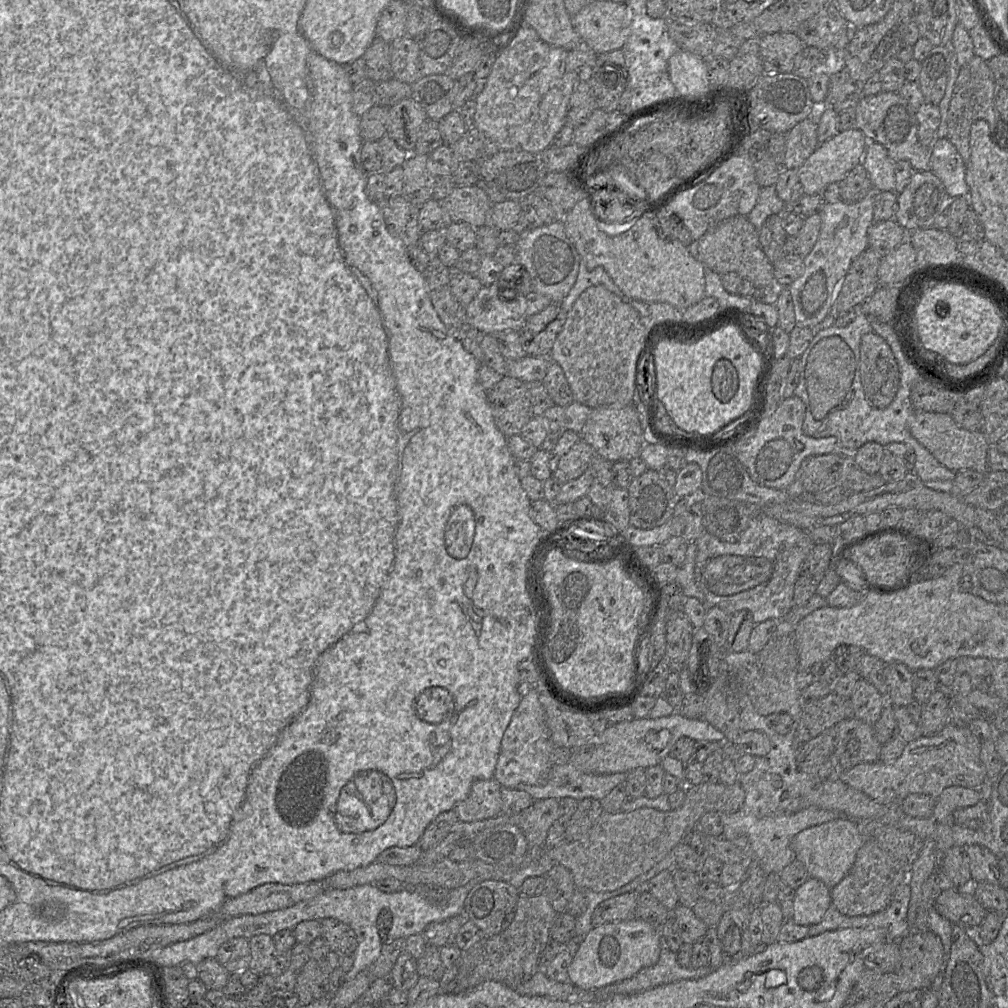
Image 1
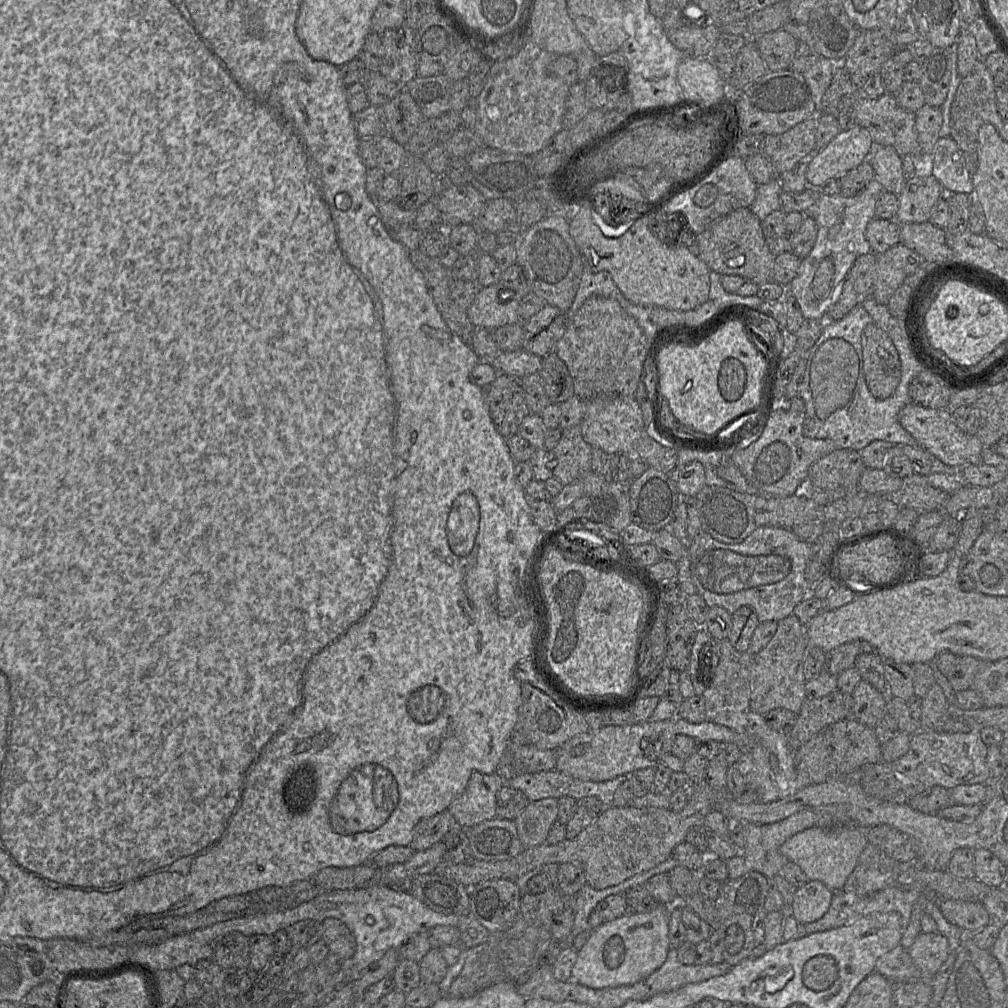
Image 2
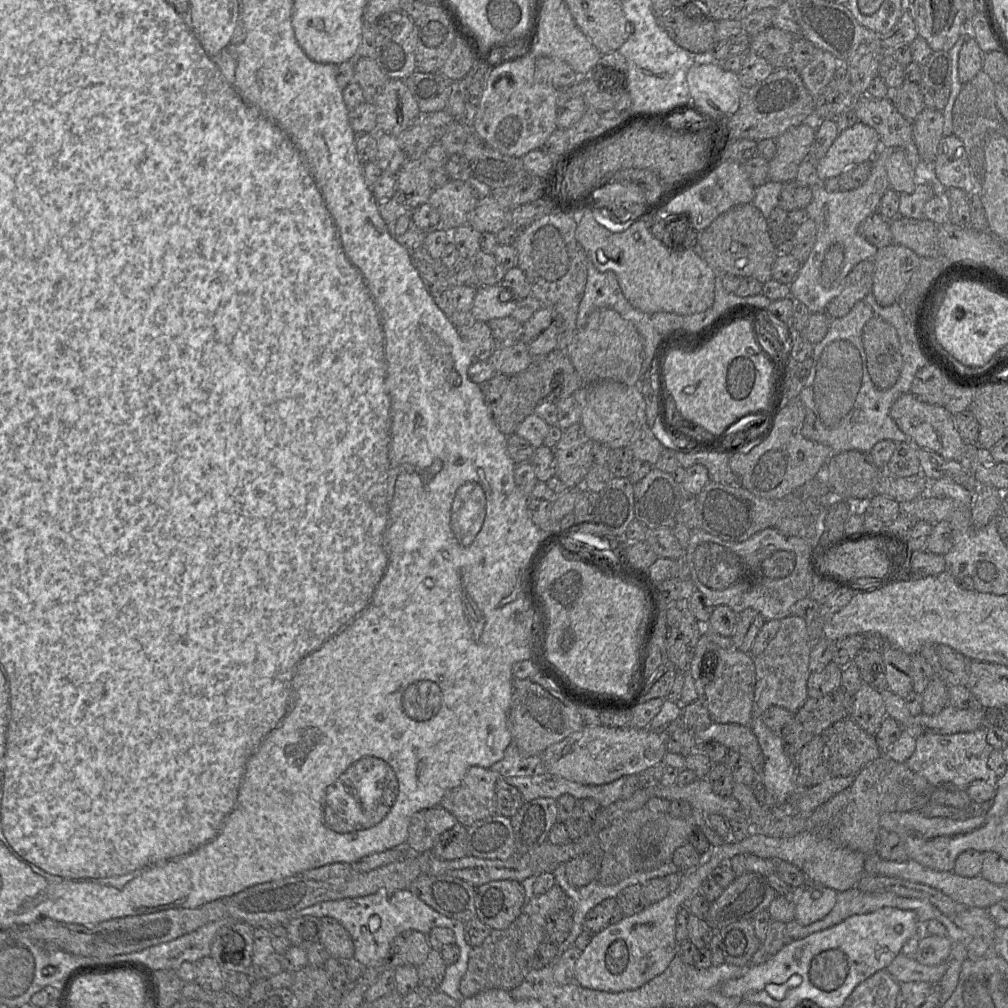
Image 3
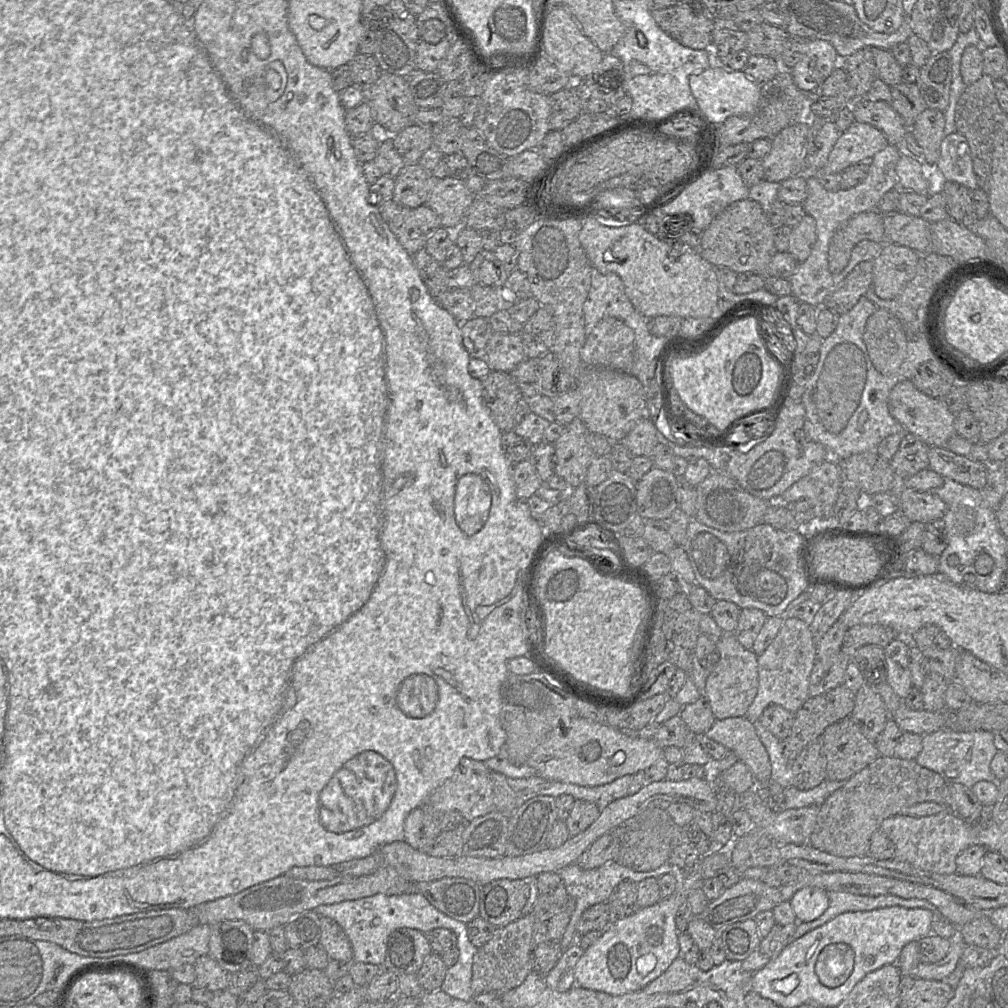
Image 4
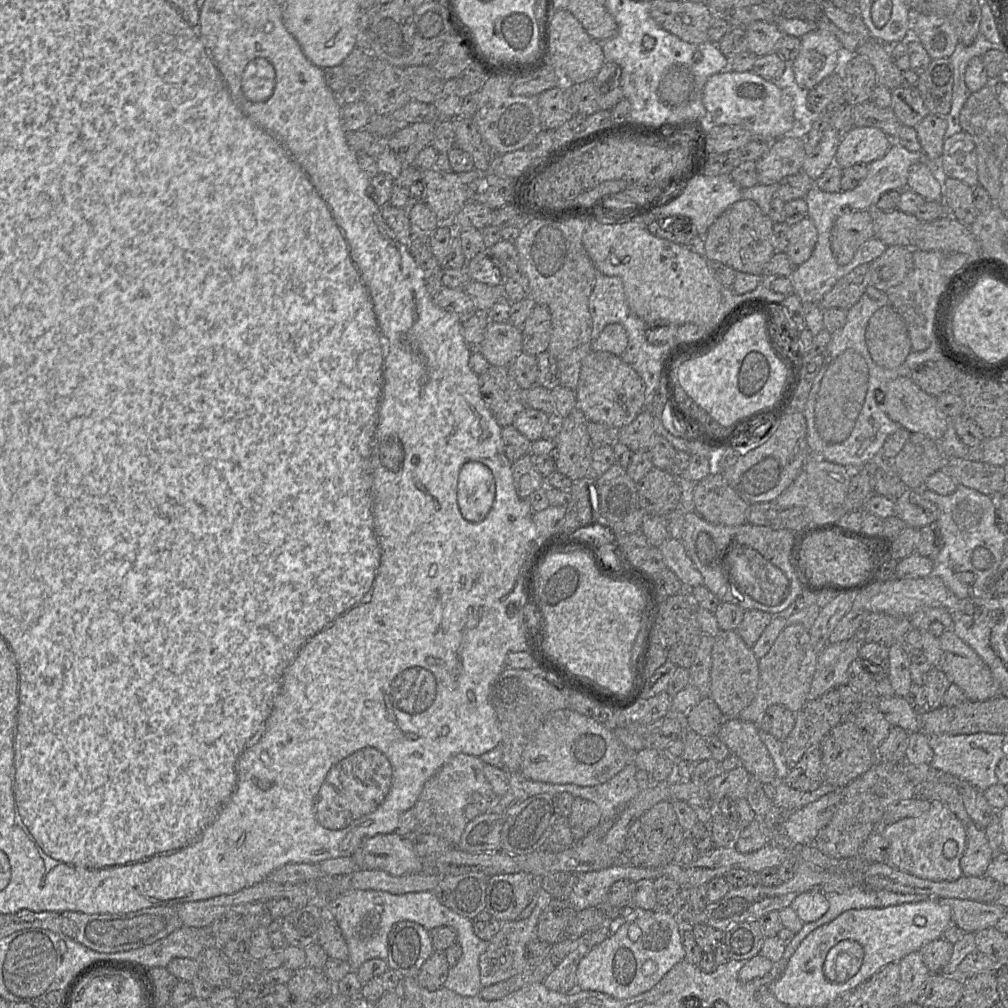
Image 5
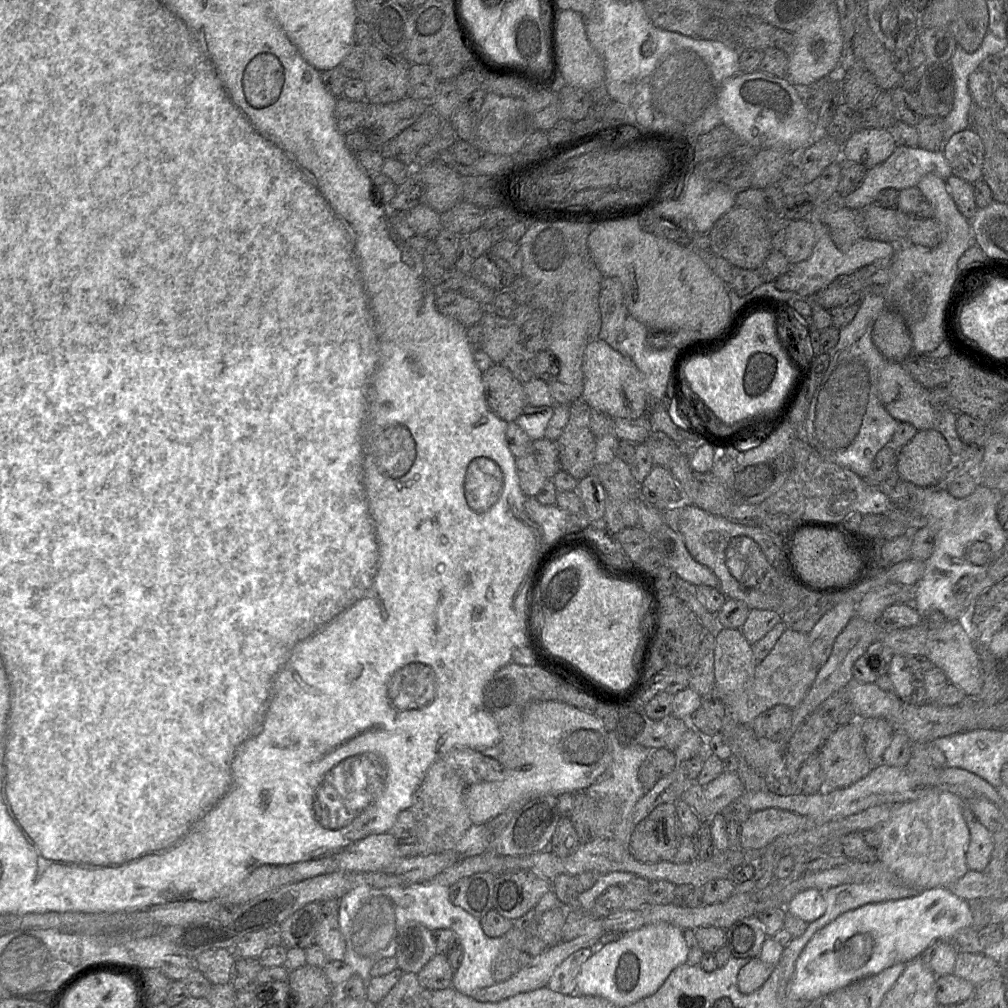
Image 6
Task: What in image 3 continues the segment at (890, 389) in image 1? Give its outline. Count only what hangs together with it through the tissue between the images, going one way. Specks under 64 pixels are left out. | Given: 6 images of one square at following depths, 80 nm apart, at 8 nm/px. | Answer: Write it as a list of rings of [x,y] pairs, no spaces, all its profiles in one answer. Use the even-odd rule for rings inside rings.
[[[874,315],[863,327],[862,344],[868,374],[874,386],[881,391],[891,389],[902,370],[902,354],[896,330]]]

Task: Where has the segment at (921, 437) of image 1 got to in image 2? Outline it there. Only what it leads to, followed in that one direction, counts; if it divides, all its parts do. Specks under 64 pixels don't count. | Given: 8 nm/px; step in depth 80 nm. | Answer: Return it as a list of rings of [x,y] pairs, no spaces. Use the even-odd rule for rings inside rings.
[[[910,402],[900,411],[899,422],[919,446],[944,464],[951,467],[982,464],[983,443],[976,434],[968,434],[957,426],[950,409],[927,408]]]

